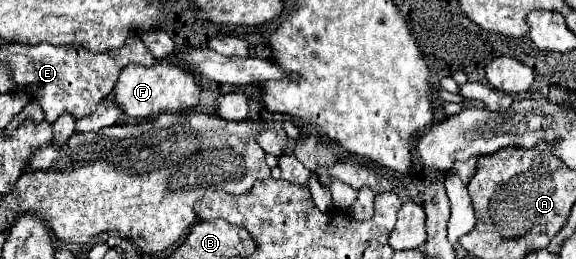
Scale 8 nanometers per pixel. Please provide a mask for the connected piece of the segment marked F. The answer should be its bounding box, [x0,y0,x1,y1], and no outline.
[114,63,200,117]

